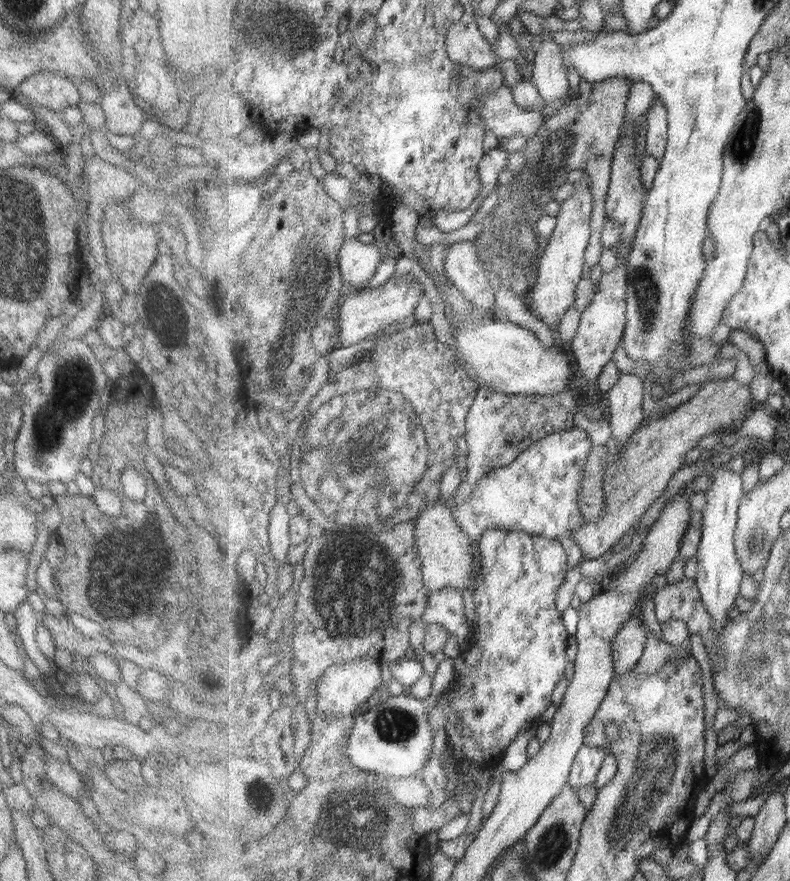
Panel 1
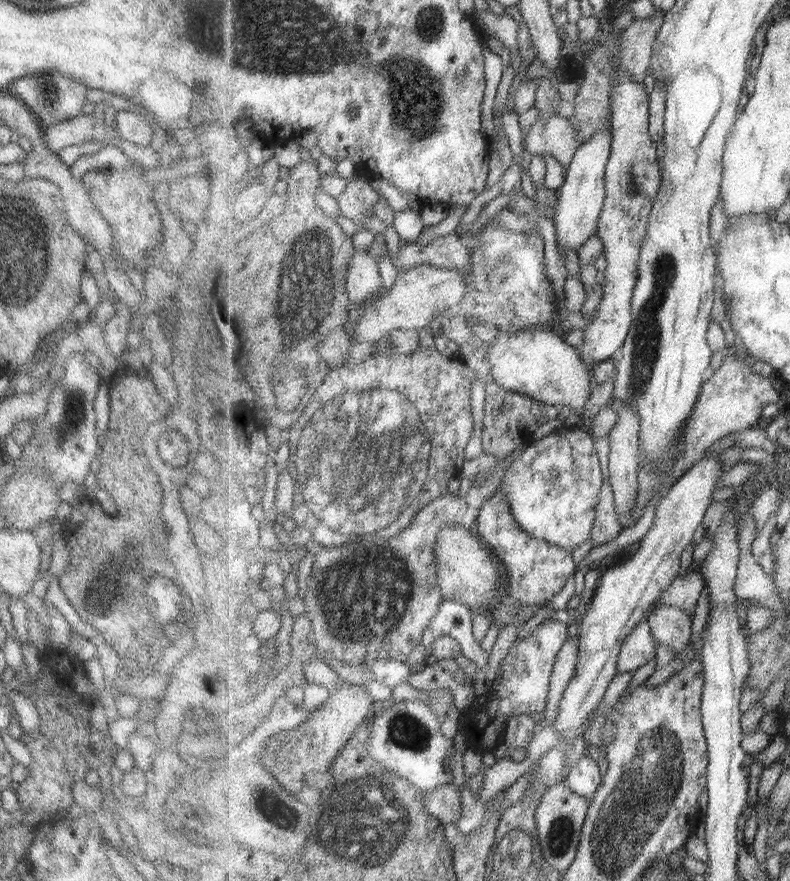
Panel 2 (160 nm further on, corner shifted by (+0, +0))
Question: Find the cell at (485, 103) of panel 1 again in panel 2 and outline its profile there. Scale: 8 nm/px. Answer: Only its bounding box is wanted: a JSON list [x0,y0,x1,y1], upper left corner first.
[525,115,581,167]

